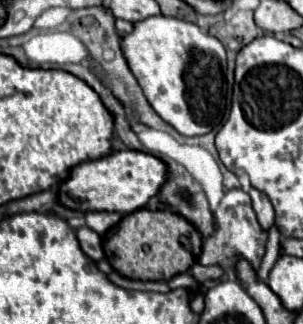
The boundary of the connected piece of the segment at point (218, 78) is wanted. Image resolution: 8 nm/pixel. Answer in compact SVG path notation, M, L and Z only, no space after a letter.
M152 16L134 24L134 30L122 38L122 50L154 112L180 134L202 136L222 124L226 112L226 50L218 38L200 30L196 24L178 18Z

